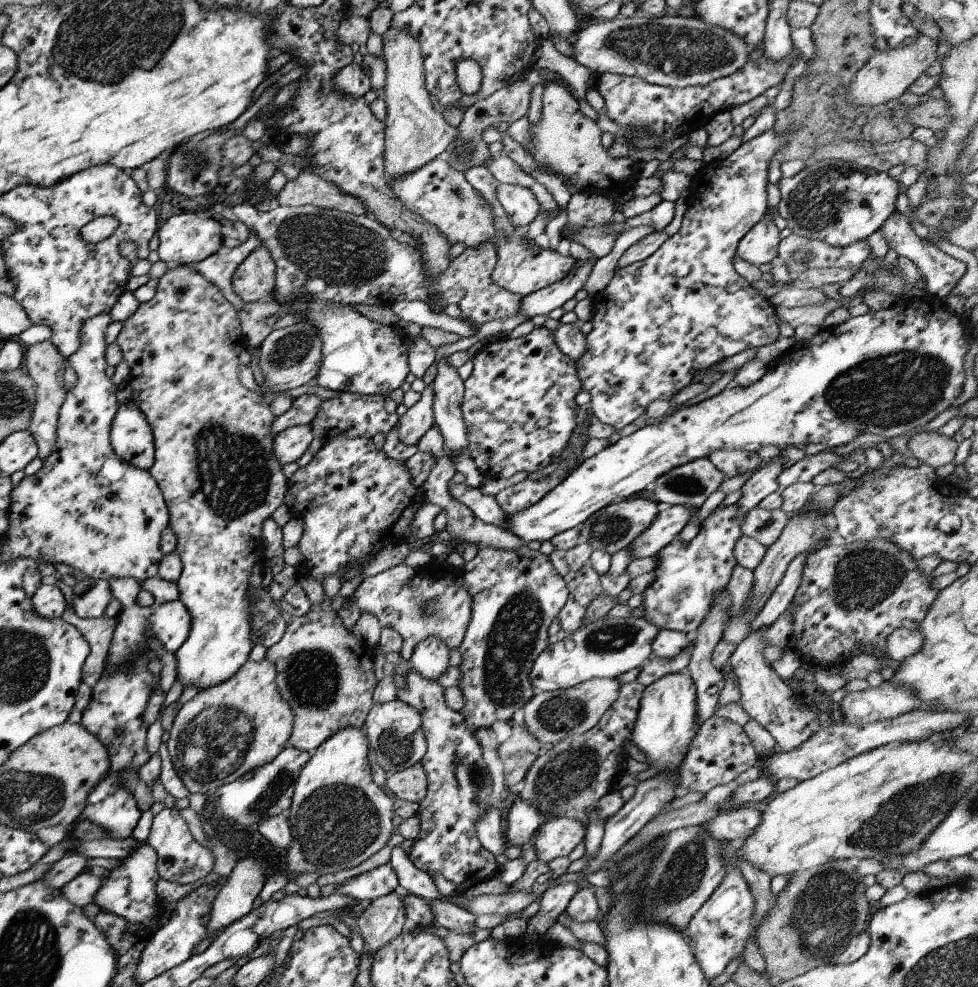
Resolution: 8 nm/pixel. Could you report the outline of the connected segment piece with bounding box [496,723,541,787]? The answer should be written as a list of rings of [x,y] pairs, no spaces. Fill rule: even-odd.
[[[511,724],[511,734],[496,750],[501,762],[502,783],[505,787],[512,787],[519,780],[523,780],[531,763],[538,757],[537,750],[540,744],[529,734],[523,724]]]

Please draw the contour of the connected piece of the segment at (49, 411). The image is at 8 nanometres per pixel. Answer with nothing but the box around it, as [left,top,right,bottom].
[22,341,66,460]

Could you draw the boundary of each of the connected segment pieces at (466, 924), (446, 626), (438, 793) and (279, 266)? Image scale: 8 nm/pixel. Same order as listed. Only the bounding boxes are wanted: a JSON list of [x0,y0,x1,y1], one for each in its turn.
[[429,901,476,934],[351,561,471,658],[395,667,498,893],[216,203,520,328]]

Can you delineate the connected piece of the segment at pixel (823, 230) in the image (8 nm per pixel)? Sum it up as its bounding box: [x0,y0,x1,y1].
[778,160,902,247]

